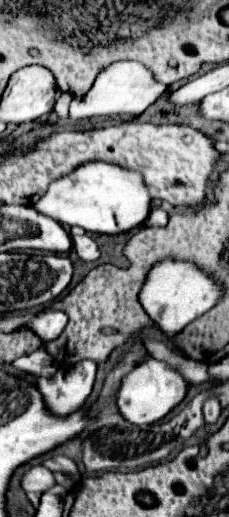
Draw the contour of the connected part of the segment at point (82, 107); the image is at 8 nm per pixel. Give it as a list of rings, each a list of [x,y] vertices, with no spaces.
[[[129,60],[115,62],[97,76],[95,84],[85,96],[73,98],[69,106],[69,116],[71,120],[83,120],[93,116],[119,116],[119,114],[139,116],[157,100],[157,96],[161,96],[161,92],[165,92],[165,88],[167,86],[157,82],[153,74],[147,68],[143,68],[143,64],[129,62]]]

